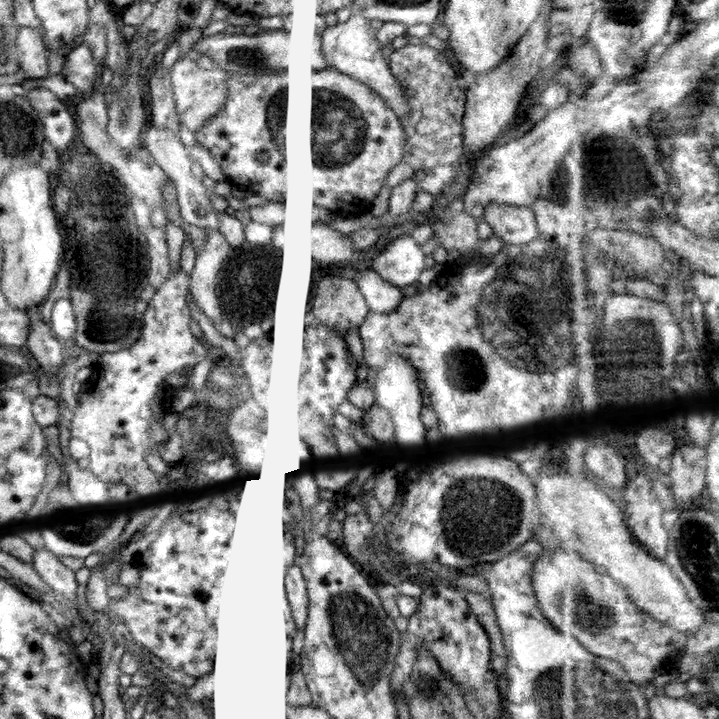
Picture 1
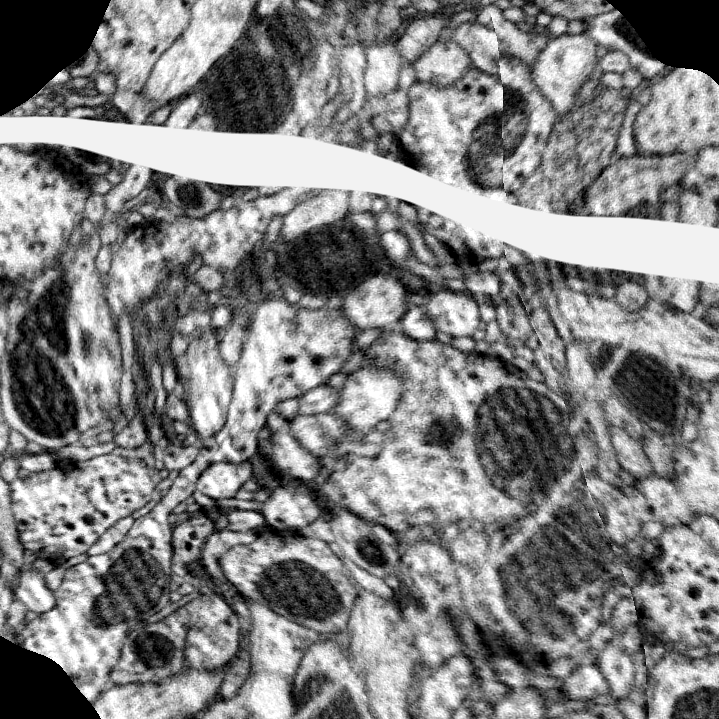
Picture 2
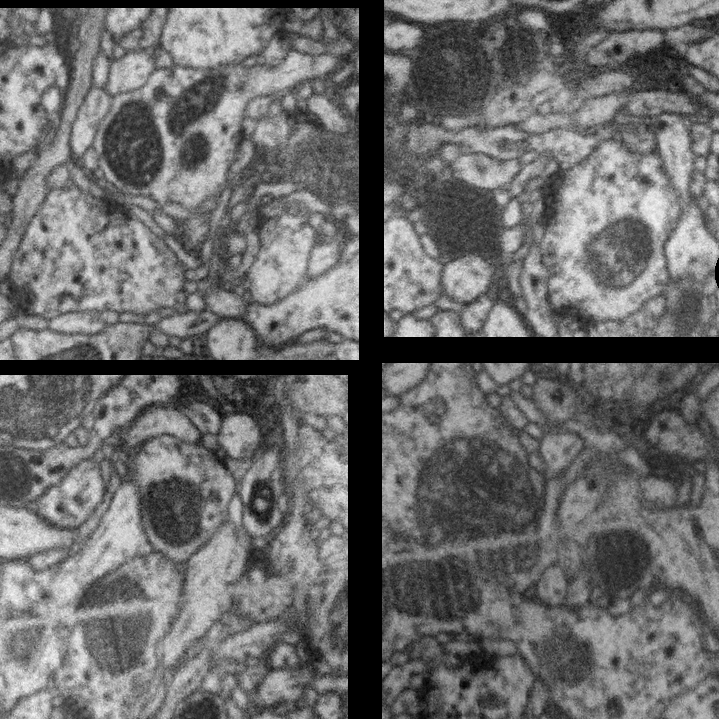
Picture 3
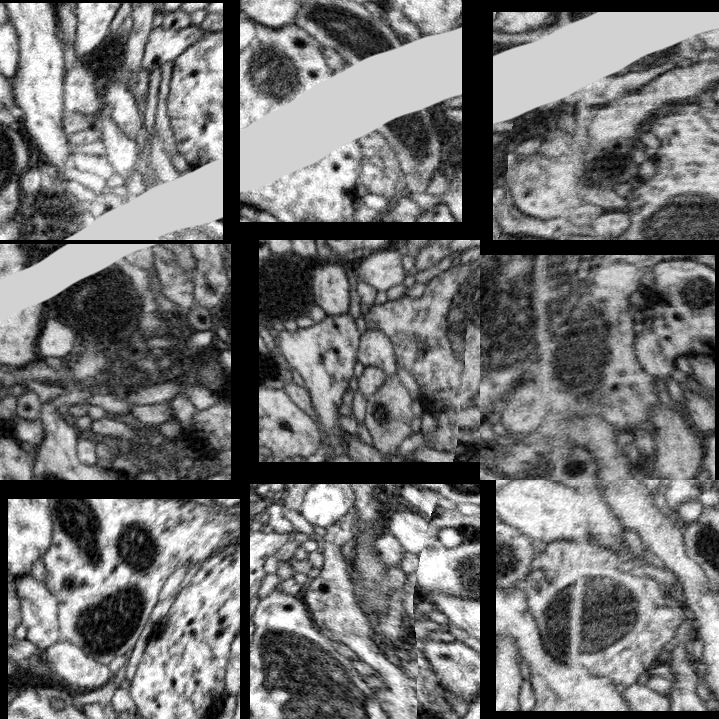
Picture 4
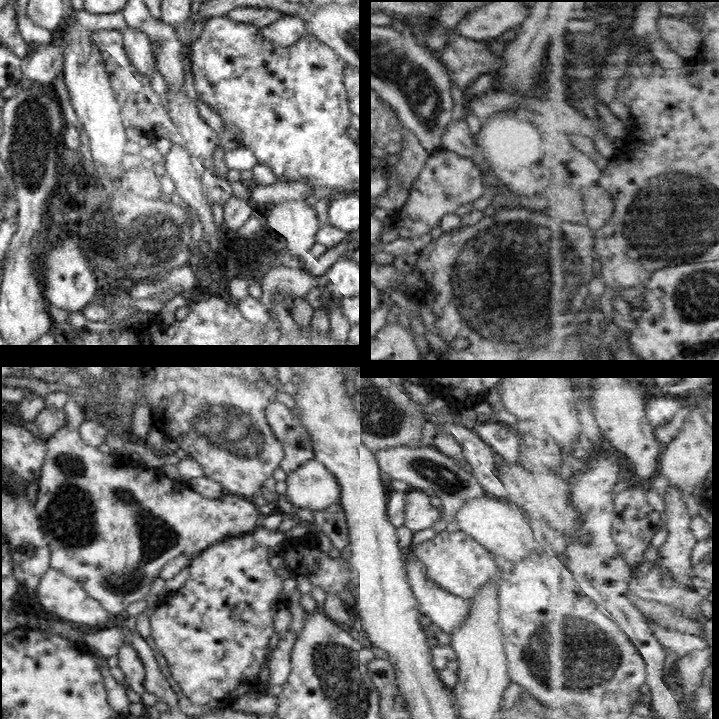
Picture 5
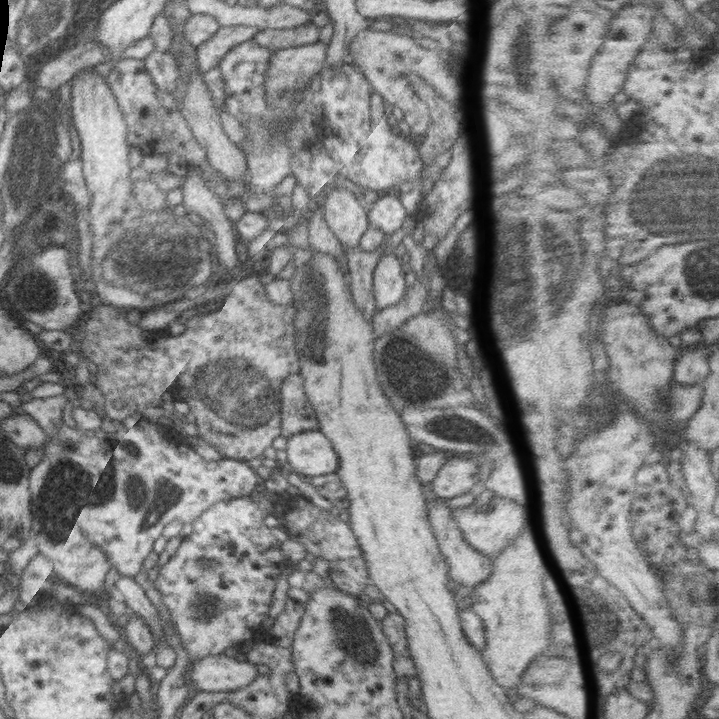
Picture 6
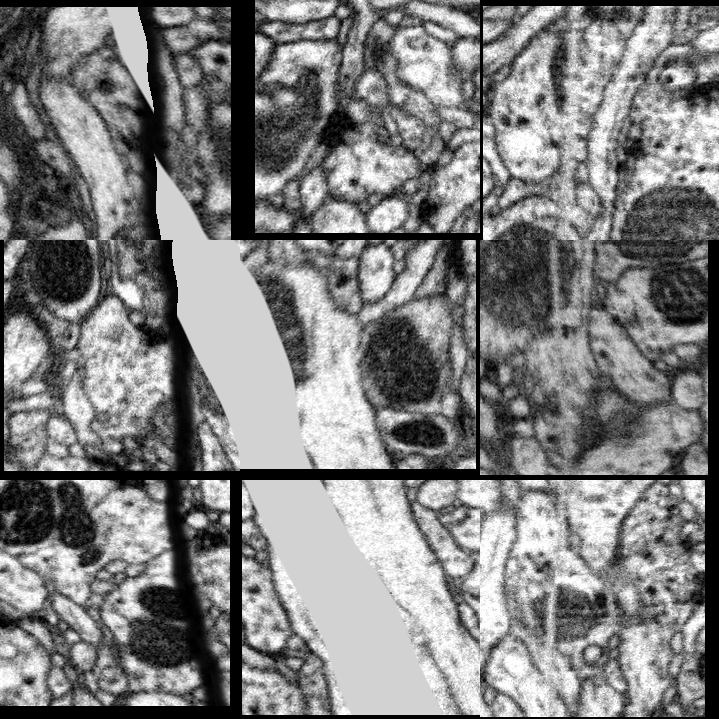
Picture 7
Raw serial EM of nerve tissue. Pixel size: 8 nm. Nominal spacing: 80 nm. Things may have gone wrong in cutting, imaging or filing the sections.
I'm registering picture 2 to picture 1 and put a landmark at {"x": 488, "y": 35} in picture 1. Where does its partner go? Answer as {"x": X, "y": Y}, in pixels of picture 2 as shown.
{"x": 670, "y": 128}

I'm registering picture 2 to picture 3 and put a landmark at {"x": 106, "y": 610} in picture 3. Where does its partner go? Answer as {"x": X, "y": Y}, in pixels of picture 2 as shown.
{"x": 315, "y": 704}

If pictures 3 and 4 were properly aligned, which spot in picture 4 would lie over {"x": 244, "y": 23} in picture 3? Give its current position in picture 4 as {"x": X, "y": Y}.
{"x": 1, "y": 456}

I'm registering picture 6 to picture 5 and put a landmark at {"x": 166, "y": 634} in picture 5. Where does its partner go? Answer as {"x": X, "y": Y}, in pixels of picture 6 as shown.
{"x": 173, "y": 590}

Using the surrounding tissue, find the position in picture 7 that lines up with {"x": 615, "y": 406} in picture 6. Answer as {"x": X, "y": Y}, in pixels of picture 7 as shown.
{"x": 626, "y": 428}

